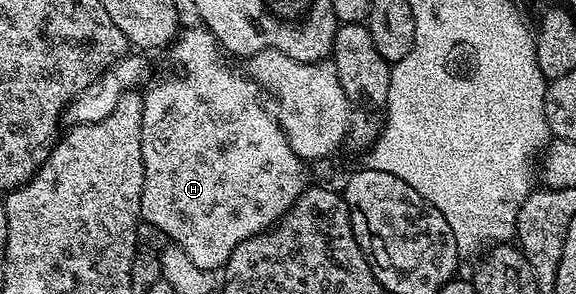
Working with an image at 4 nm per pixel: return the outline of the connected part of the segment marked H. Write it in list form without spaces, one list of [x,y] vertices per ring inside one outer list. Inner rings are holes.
[[[205,28],[190,29],[179,32],[173,46],[174,61],[180,68],[186,69],[183,73],[178,73],[175,77],[166,77],[163,81],[155,80],[153,84],[145,90],[142,102],[144,103],[144,119],[142,120],[142,134],[140,135],[140,147],[142,148],[142,158],[144,159],[144,191],[140,195],[141,220],[153,223],[155,227],[160,227],[164,235],[168,235],[173,244],[178,245],[196,263],[196,267],[218,271],[225,266],[226,260],[232,255],[232,251],[244,239],[254,237],[257,233],[272,225],[278,224],[283,215],[296,203],[296,199],[304,190],[308,188],[306,181],[307,162],[292,151],[288,139],[284,135],[282,126],[279,125],[277,116],[273,112],[266,110],[266,105],[262,102],[264,98],[263,90],[257,81],[245,72],[237,73],[232,66],[226,65],[227,58],[220,48],[217,39],[211,33],[207,33]]]

